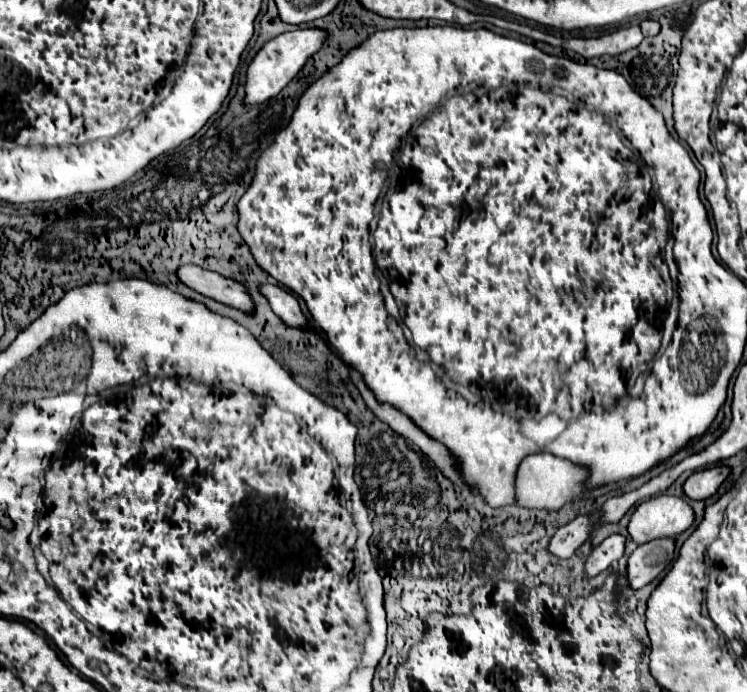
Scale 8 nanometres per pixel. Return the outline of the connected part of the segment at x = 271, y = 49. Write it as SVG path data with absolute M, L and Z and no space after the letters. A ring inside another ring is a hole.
M298 28L292 32L284 32L272 40L268 40L252 58L246 70L246 84L244 84L244 106L254 108L264 104L266 100L274 98L306 64L310 56L314 56L320 50L320 44L324 44L324 32L316 28Z

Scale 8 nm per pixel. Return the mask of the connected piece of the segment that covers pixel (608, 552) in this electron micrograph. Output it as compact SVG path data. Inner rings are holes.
M614 534L614 536L608 536L602 544L594 546L592 552L590 552L590 556L584 562L584 574L586 574L586 578L590 580L590 578L598 576L612 562L616 562L624 554L624 542L626 542L624 536Z

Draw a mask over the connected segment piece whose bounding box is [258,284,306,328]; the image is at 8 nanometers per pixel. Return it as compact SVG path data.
M260 284L258 286L260 294L266 296L266 300L270 302L270 308L272 312L288 326L296 326L296 328L304 328L306 326L306 316L300 312L300 306L298 306L298 300L282 290L280 286L274 286L274 284Z

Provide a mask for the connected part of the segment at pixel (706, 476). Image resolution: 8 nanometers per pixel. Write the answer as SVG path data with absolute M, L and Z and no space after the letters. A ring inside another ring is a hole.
M712 466L706 470L698 470L682 484L682 490L690 500L706 500L712 494L716 494L716 490L720 488L728 474L730 474L728 466Z

